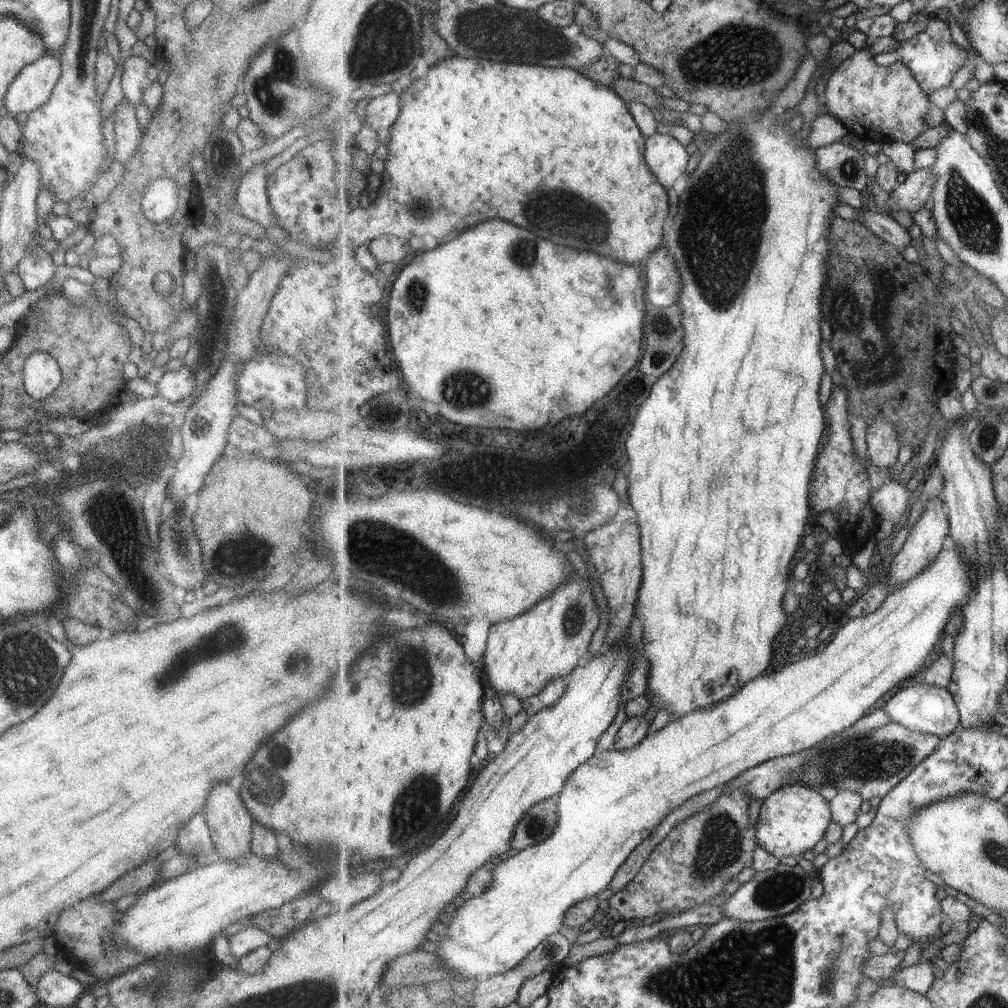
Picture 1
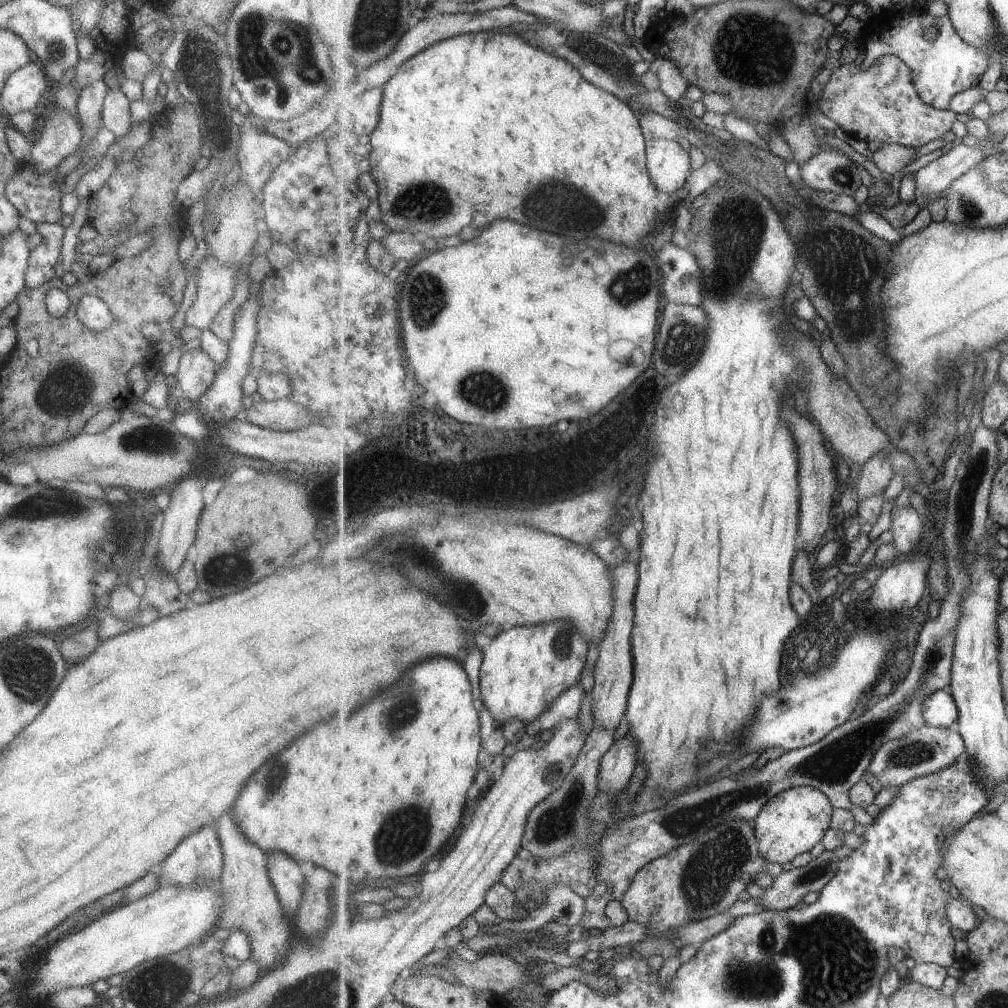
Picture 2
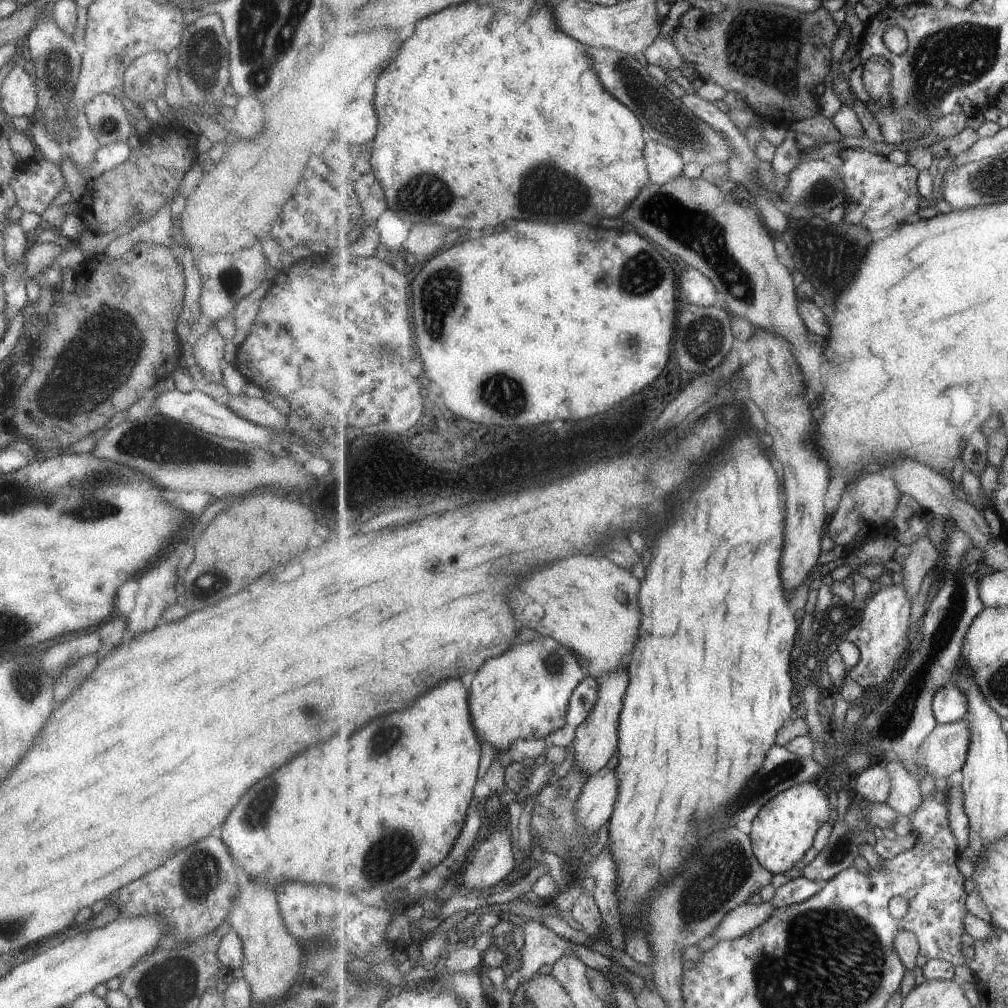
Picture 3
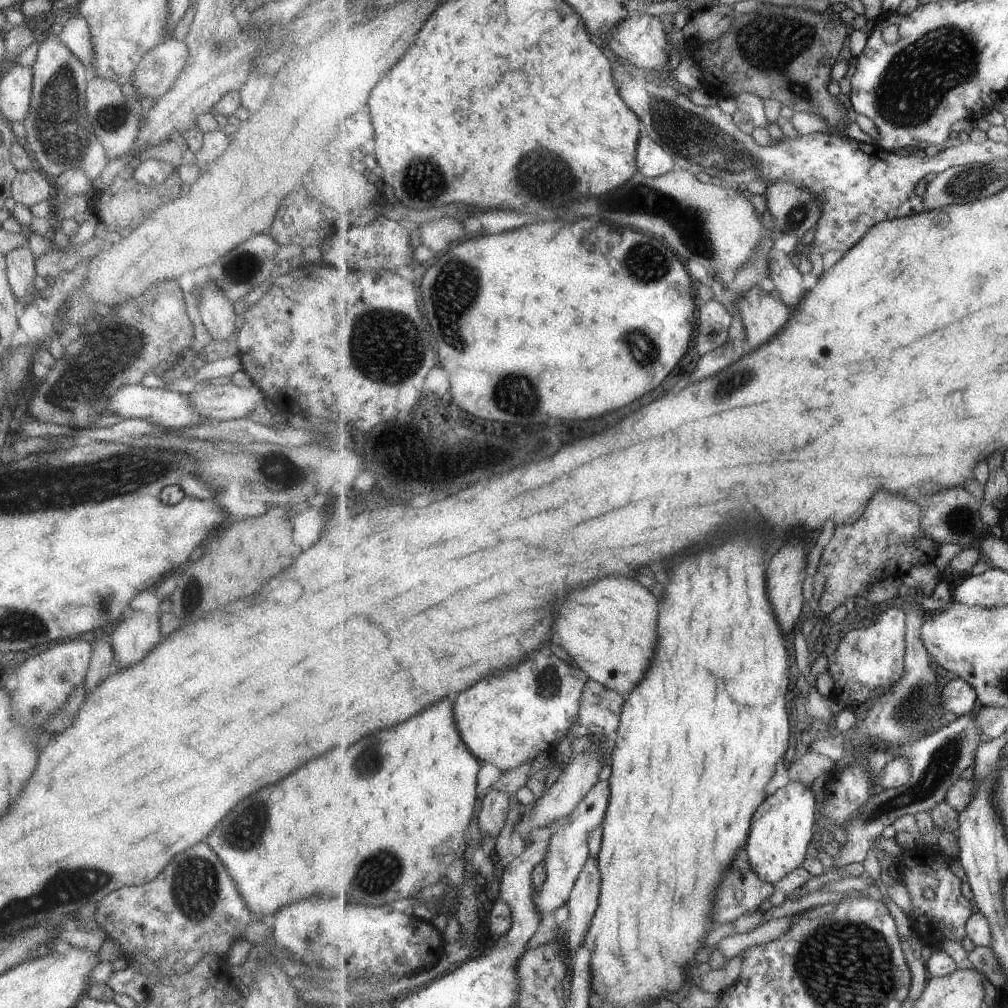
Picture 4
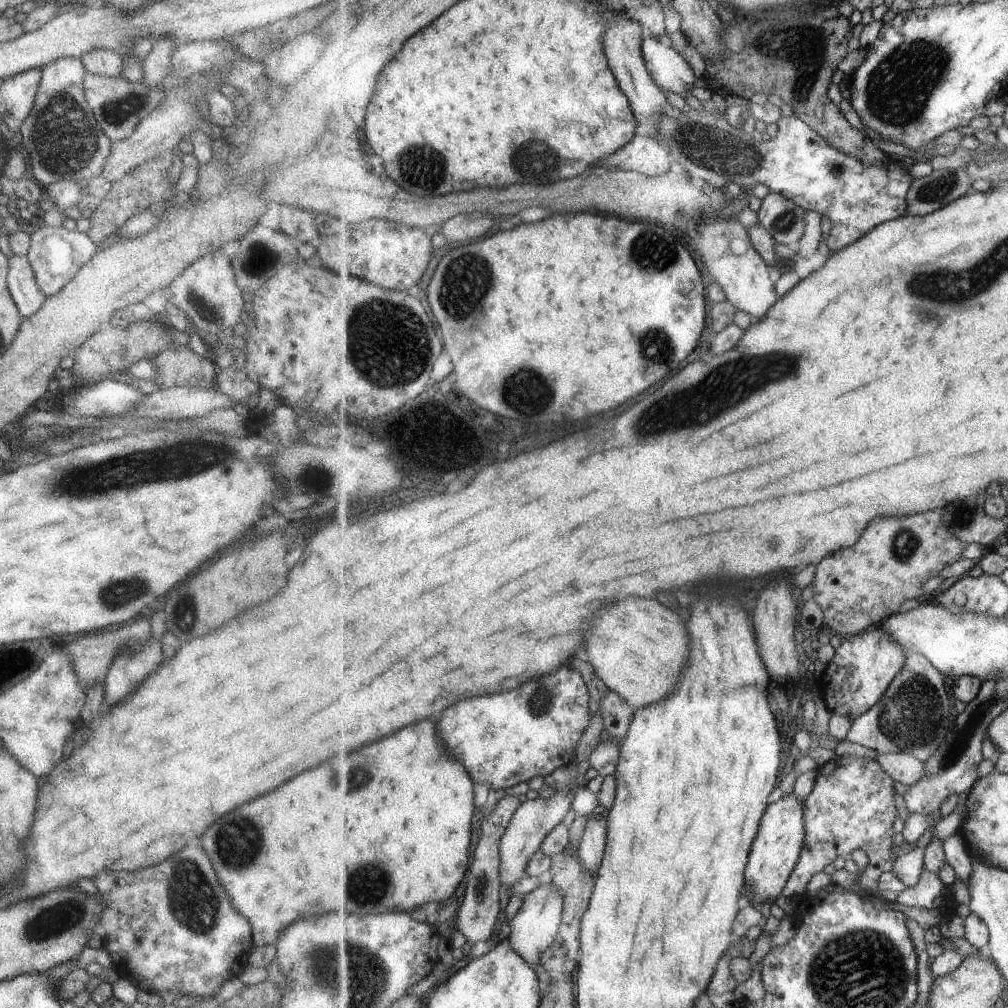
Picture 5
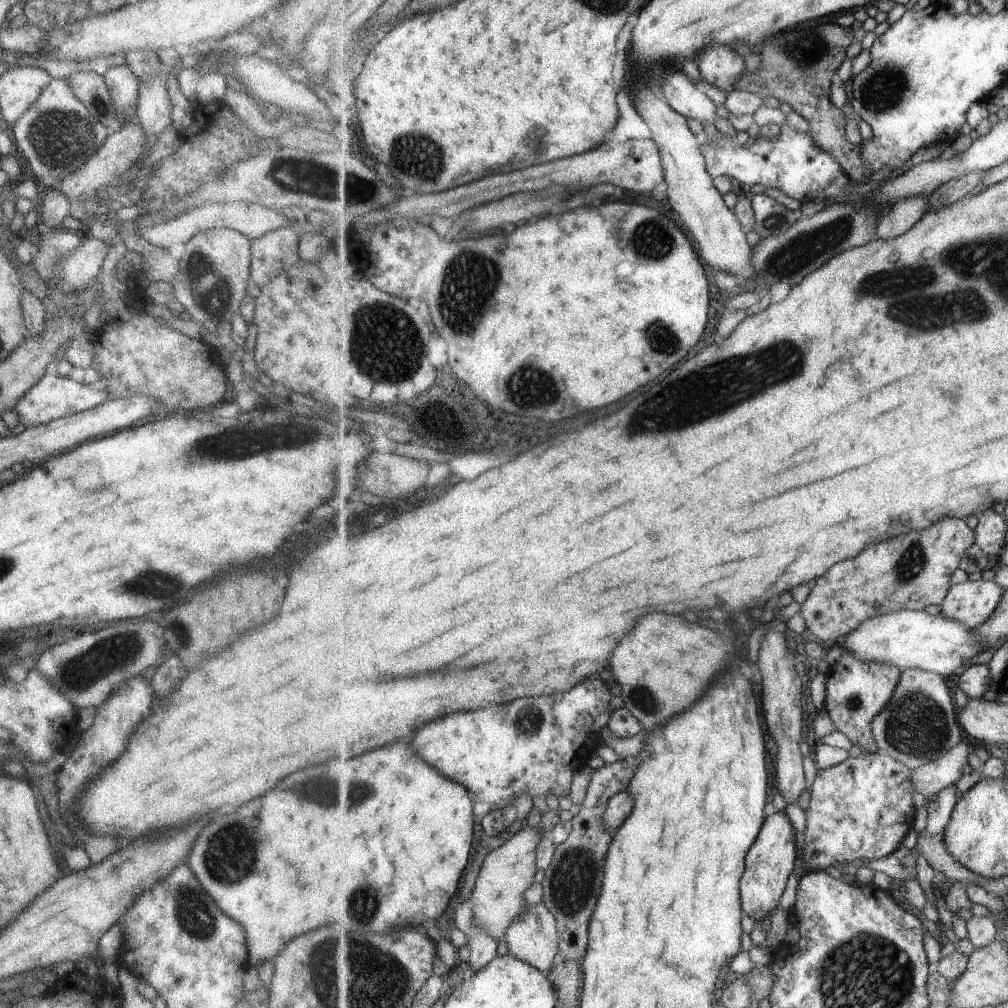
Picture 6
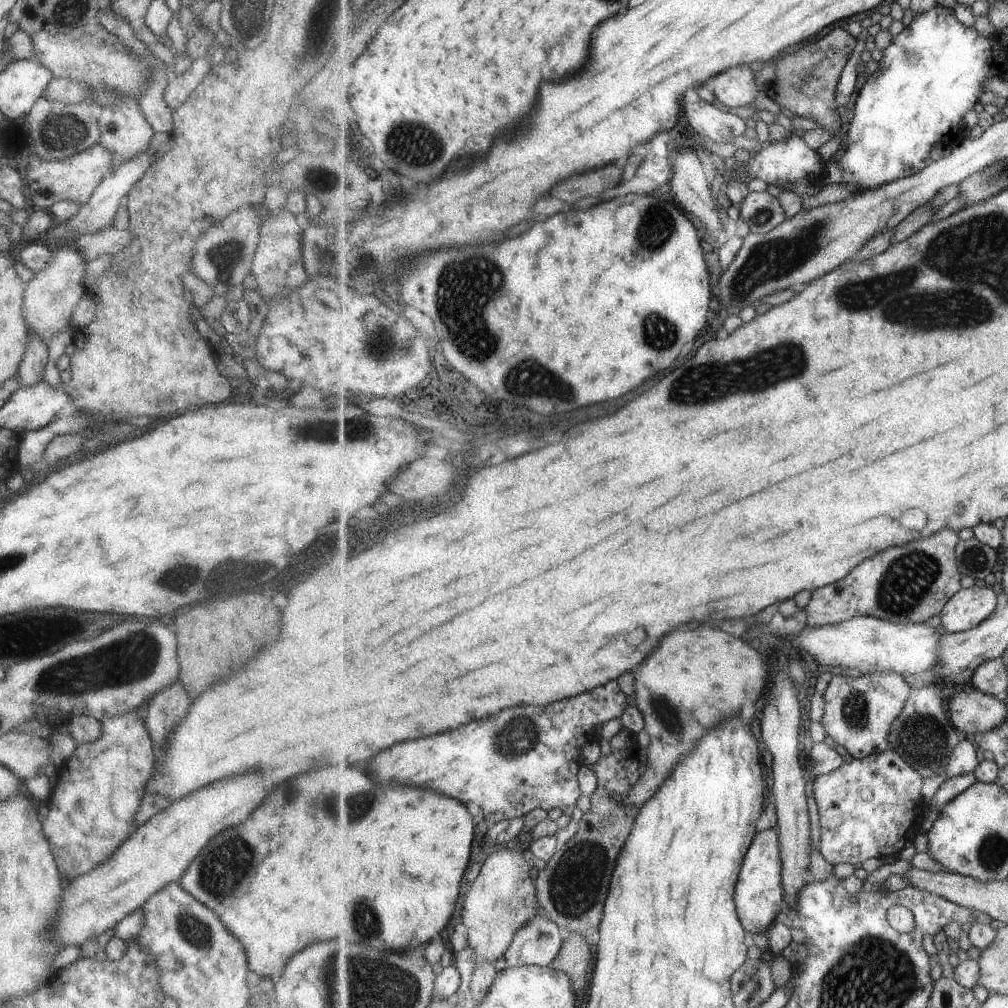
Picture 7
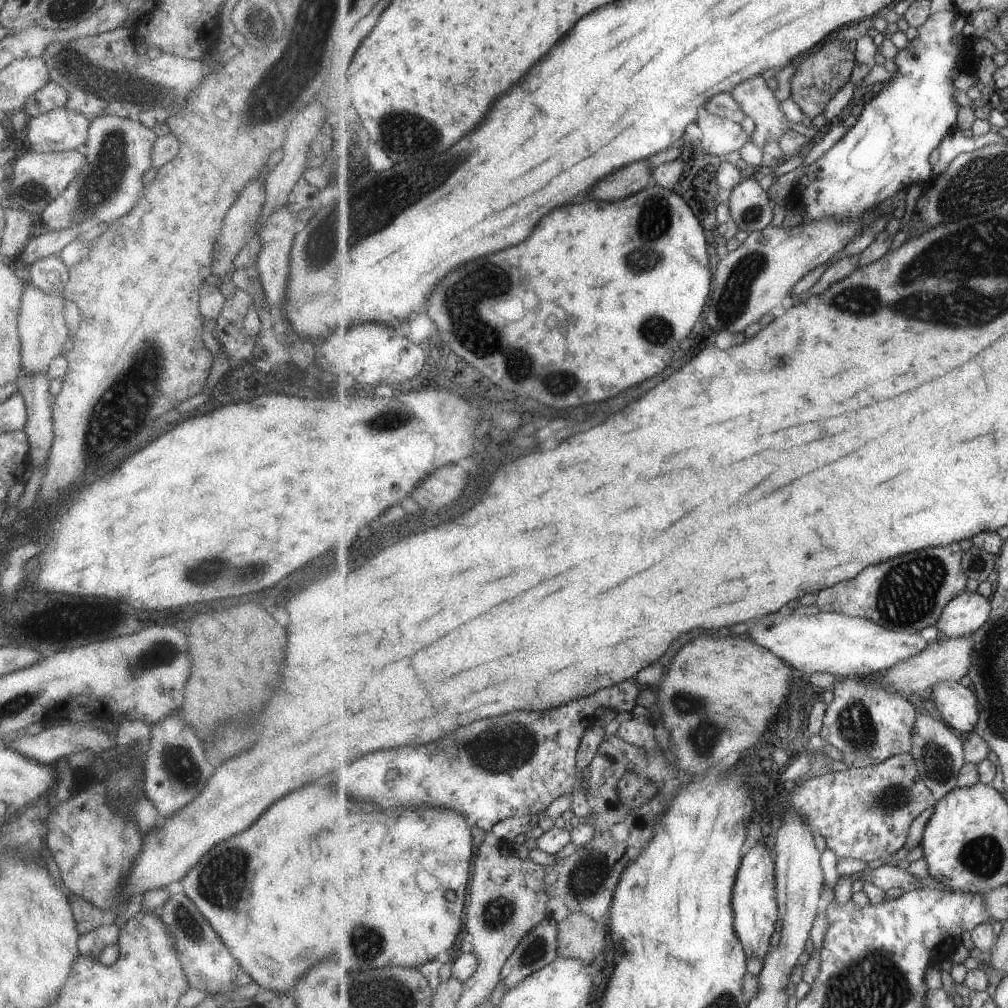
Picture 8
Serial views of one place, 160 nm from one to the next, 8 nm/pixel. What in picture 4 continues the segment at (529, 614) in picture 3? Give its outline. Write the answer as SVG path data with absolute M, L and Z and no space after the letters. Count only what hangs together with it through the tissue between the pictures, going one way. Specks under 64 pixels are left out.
M609 576L559 604L555 634L564 650L586 672L589 680L630 694L646 678L654 664L659 640L659 600L639 582Z

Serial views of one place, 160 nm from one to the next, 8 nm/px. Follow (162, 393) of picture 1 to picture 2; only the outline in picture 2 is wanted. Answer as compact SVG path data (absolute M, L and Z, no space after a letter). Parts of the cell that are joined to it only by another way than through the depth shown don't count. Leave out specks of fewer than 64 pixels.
M200 348L189 351L183 351L179 359L179 365L175 370L175 388L173 388L174 396L184 403L195 401L200 394L214 381L217 366L211 358Z

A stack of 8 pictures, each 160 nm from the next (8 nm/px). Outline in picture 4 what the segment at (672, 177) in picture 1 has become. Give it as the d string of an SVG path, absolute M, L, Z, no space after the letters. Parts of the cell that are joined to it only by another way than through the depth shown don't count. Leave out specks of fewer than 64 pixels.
M649 136L638 142L638 172L646 177L657 178L678 169L675 159Z

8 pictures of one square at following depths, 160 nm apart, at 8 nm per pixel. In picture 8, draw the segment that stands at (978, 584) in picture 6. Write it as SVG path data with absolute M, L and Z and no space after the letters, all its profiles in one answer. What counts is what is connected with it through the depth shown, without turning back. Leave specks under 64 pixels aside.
M965 591L956 596L943 610L936 628L939 636L971 637L990 619L992 603L977 592Z

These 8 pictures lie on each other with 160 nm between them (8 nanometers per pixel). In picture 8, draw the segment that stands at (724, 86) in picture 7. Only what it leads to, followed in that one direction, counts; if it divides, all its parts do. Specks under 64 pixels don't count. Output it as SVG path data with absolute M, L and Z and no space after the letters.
M761 75L742 82L731 93L753 120L755 129L750 136L751 142L761 150L771 141L779 143L791 131L793 122L782 109L777 93Z

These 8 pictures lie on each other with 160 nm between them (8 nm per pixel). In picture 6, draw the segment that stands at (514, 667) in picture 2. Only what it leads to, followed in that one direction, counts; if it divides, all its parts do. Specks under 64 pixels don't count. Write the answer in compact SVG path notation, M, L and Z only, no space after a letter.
M606 675L601 677L589 678L575 687L575 690L567 692L565 696L543 696L543 698L523 698L523 700L515 700L511 704L503 704L503 712L501 706L499 708L487 708L487 710L477 710L477 712L457 712L455 716L447 716L447 720L439 720L439 724L429 724L427 728L423 728L423 732L417 734L417 738L409 744L411 750L415 750L421 758L436 768L440 773L445 776L461 783L470 792L470 797L475 799L475 802L486 802L491 810L504 809L509 806L515 799L521 795L528 793L533 798L541 797L547 798L554 794L556 798L567 796L571 794L571 782L575 772L583 770L589 764L591 756L600 745L600 733L605 726L610 723L611 717L615 714L615 695L611 693L611 680Z

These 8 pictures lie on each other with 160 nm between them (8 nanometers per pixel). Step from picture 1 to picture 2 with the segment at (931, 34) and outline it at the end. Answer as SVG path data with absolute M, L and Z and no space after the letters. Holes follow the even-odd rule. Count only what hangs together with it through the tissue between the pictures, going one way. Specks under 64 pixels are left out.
M914 6L909 12L890 8L874 15L867 22L858 45L864 52L863 70L869 70L881 57L898 56L911 69L915 88L923 102L943 110L951 110L952 98L956 94L977 87L990 66L990 56L982 48L966 41L948 14L934 17ZM931 26L938 29L937 36L927 40L927 36L923 38L923 32Z

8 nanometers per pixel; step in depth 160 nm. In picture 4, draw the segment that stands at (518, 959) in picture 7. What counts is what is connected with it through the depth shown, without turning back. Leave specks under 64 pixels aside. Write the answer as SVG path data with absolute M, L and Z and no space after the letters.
M599 781L579 806L568 816L567 823L562 823L557 833L551 836L548 855L544 865L548 874L544 887L536 890L534 903L538 907L538 913L542 918L542 925L549 925L555 910L567 906L570 894L573 892L575 883L589 858L589 844L587 838L595 826L602 826L610 803L610 782Z

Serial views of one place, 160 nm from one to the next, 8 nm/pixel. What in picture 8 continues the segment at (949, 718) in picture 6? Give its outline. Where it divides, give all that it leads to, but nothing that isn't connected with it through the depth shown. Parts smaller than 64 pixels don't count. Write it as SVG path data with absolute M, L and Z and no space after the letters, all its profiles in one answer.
M919 708L915 730L913 730L913 758L917 763L917 768L921 773L921 780L925 786L933 792L937 800L942 800L947 794L958 788L959 772L965 766L964 742L955 734L955 730L950 728L945 722L935 720L925 711Z

